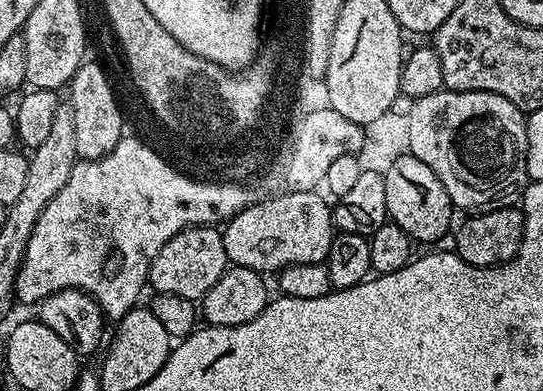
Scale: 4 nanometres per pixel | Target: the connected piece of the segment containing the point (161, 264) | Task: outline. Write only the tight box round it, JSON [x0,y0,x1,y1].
[148,225,229,303]

